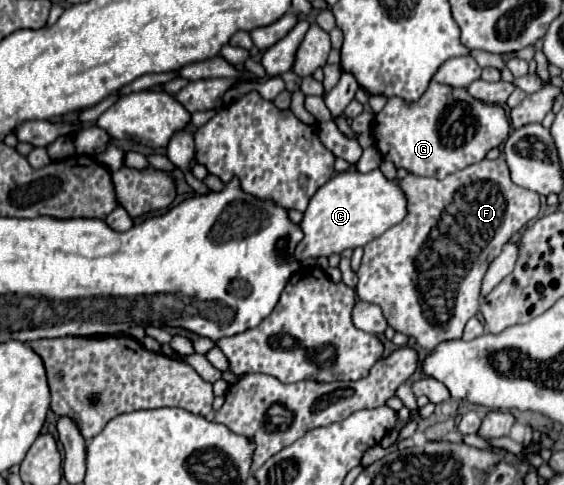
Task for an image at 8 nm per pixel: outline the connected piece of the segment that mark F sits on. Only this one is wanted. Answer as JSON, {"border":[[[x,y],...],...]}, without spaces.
{"border":[[[485,158],[443,180],[409,174],[399,186],[407,196],[409,214],[403,222],[395,224],[363,248],[365,252],[357,270],[359,284],[355,292],[363,302],[381,306],[391,328],[415,338],[421,348],[433,350],[439,342],[461,338],[463,326],[479,310],[481,282],[487,266],[501,254],[505,242],[537,218],[541,202],[539,194],[511,182],[511,172],[503,158]]]}

